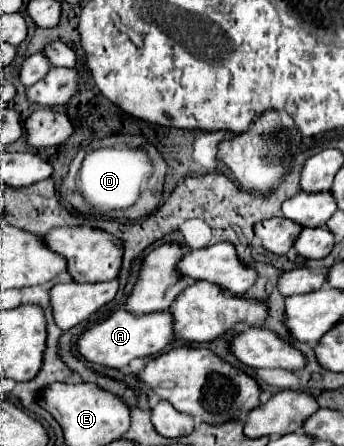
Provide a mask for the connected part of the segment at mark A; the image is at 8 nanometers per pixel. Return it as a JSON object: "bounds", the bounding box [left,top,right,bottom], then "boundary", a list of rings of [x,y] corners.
{"bounds":[78,309,174,369],"boundary":[[[118,309],[106,321],[86,329],[80,335],[78,351],[82,353],[82,357],[86,357],[92,363],[120,369],[126,367],[136,357],[158,355],[162,349],[166,349],[172,343],[172,333],[174,333],[174,319],[170,311],[132,315],[126,309]]]}

